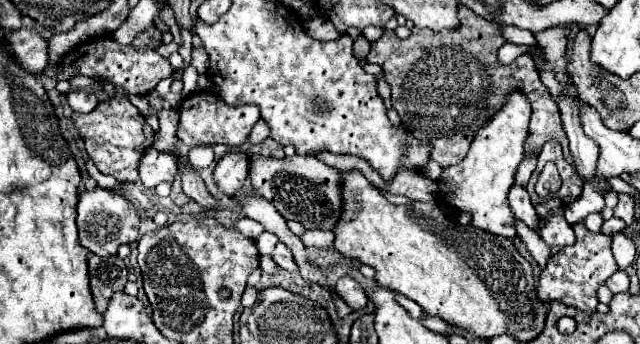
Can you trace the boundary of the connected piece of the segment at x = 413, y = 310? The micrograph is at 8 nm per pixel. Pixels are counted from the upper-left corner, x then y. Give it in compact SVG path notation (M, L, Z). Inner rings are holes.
M396 296L396 300L400 300L400 304L402 304L402 308L412 316L412 318L416 318L416 320L420 320L420 316L424 316L424 312L418 308L418 304L414 302L414 300L410 300L410 298L406 298L406 296Z

